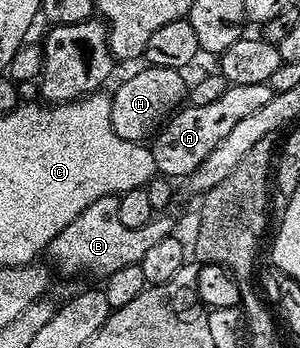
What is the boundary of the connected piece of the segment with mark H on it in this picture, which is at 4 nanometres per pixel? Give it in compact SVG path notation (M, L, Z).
M144 66L143 69L128 77L116 90L111 93L110 120L122 140L143 143L147 141L163 122L175 111L184 101L188 94L188 82L184 80L184 74L172 68L158 68L157 66Z

